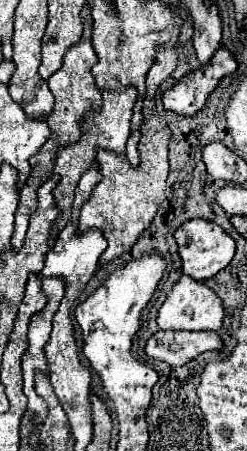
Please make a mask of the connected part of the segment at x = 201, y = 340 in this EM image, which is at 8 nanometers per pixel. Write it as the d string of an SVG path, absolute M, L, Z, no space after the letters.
M158 331L146 343L146 355L182 367L204 351L222 349L222 339L214 331Z

